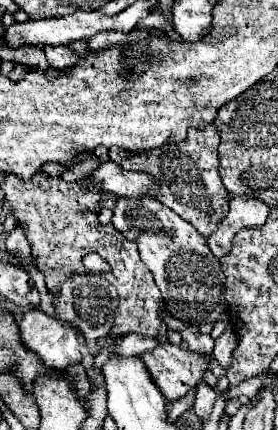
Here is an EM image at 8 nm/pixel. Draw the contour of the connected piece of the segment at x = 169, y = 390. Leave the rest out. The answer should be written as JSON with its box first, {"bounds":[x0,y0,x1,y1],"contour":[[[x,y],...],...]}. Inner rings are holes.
{"bounds":[141,345,211,401],"contour":[[[159,345],[157,349],[143,353],[141,359],[145,361],[145,365],[149,367],[149,373],[155,381],[155,385],[161,389],[161,393],[165,395],[167,401],[175,401],[187,395],[189,389],[195,389],[197,383],[203,379],[203,373],[209,369],[211,361],[209,357],[201,355],[201,353],[193,353],[193,351],[183,351],[179,345]]]}

